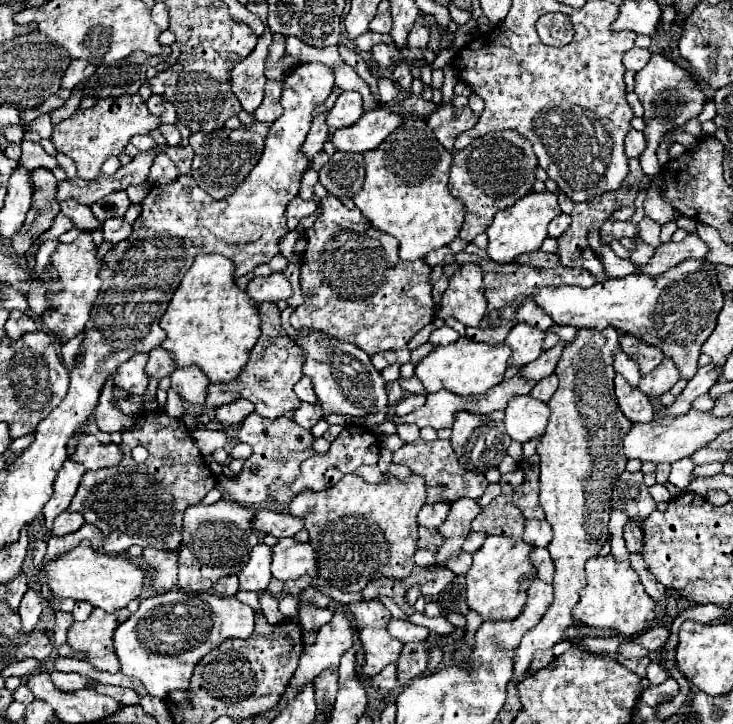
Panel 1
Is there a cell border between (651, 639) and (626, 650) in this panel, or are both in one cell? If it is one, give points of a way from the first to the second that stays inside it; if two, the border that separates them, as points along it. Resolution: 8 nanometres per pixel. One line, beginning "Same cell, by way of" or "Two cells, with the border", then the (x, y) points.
Two cells, with the border (633, 640), (637, 644), (640, 644), (641, 646), (647, 648), (647, 650), (649, 650), (649, 652), (652, 655)

